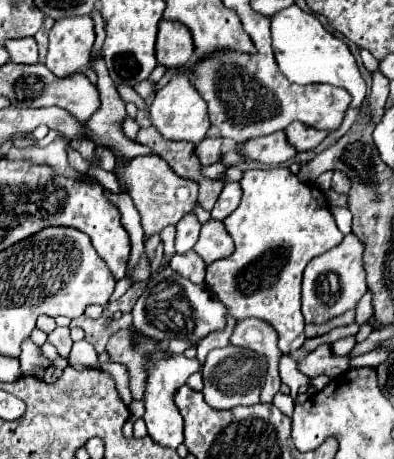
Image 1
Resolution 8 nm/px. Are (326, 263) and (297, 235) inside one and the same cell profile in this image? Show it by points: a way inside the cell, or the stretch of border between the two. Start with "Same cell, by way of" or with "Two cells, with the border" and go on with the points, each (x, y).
Two cells, with the border (302, 312), (300, 293), (302, 292), (303, 272), (307, 264), (315, 256), (320, 256), (331, 250), (331, 248), (338, 246), (343, 241), (344, 236)

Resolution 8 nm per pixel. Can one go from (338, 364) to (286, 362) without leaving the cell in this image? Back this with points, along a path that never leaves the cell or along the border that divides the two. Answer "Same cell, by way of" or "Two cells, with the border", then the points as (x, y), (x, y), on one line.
Two cells, with the border (298, 363), (298, 369), (301, 372), (303, 372), (303, 374), (310, 376), (312, 379)

